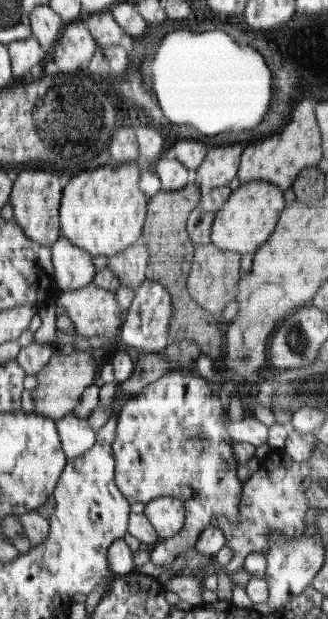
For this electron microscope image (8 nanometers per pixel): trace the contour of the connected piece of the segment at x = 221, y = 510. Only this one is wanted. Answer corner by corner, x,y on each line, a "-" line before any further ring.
180,372
170,373
170,375
164,375
164,377
160,377
160,379
156,381
146,384
142,388
142,391
137,393
136,396
131,396
128,400
123,401
116,415
118,423
116,426
115,440
112,444
115,459
115,484
123,493
123,496
130,504
136,503
137,501
147,504
154,498
164,496
170,498
175,497
184,502
185,522
182,529
171,539
159,541
150,555
150,561
160,567
168,567
169,565
172,567
176,557
181,553
195,548
196,543
198,543
199,535
212,523
212,517
218,518
219,516
224,516
228,519
232,518
232,520
236,520
236,518
239,517
239,503
241,500
243,482
240,480
240,477
238,477
237,461
234,457
234,449
232,448
232,442
234,440
230,437
227,425
225,424
225,420
228,420
226,416
227,404
221,400
218,395
213,394
212,388
212,383
207,383
206,379
203,379
200,375
183,374

